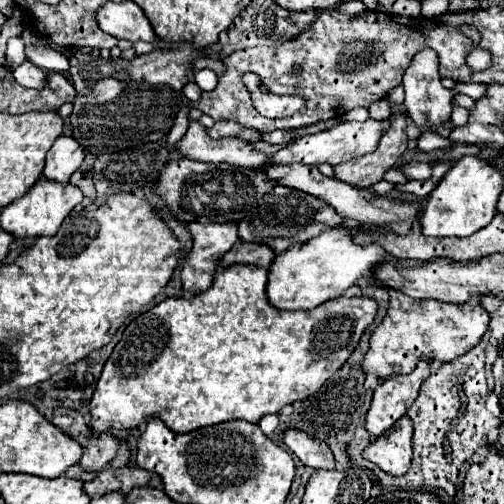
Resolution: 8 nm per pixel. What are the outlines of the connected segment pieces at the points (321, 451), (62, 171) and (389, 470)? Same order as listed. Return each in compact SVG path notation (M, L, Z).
M286 430L284 432L284 444L310 468L322 468L332 470L334 468L334 456L326 444L320 444L318 440L310 438L302 430Z
M66 134L56 138L56 142L46 154L46 166L44 166L46 180L68 182L70 176L80 168L84 156L86 154L82 146L74 138L68 138Z
M402 416L386 434L370 442L362 456L382 468L386 474L402 476L408 472L412 462L412 426L406 416Z

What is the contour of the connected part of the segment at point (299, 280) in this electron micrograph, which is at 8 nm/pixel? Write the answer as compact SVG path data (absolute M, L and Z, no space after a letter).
M350 224L334 230L324 230L318 238L302 244L292 244L288 250L278 254L270 266L266 296L268 302L278 310L310 310L326 300L340 296L358 278L372 272L372 268L384 260L386 252L378 244L358 246L352 240L354 232L384 232L376 228L364 228L360 224Z

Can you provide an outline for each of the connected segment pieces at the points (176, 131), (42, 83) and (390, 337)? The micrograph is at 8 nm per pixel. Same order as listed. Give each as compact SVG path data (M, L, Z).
M188 105L180 107L176 115L176 122L172 126L172 132L166 138L168 144L176 144L186 134L186 130L188 130L188 110L191 110L191 108L188 108Z
M24 60L12 74L18 80L18 84L24 88L42 90L48 84L48 74L42 68L36 68L30 60Z
M398 290L388 292L388 314L372 332L370 350L362 360L362 370L366 374L376 374L380 382L392 374L410 374L422 358L430 362L452 362L476 346L488 330L490 316L486 316L486 310L478 304L470 306L470 302L446 304L434 300L414 300L406 298Z

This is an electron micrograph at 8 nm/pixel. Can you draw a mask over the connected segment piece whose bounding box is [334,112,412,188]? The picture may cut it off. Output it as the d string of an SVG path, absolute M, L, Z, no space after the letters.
M392 114L390 128L382 134L378 148L360 158L336 164L334 178L356 188L370 188L380 182L390 168L400 164L400 156L408 148L408 138L404 134L404 126L408 124L412 124L412 120L406 114Z

